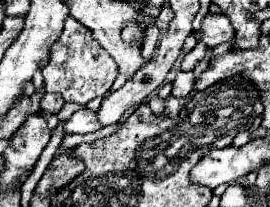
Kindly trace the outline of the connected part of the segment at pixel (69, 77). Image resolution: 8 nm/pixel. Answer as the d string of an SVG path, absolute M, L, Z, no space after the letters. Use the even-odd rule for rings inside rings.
M66 17L64 31L60 39L50 49L50 61L46 67L42 67L46 91L60 93L64 101L74 101L80 105L86 105L88 101L96 97L104 97L118 73L118 65L114 65L114 59L110 59L98 41L90 35L90 31L80 23L74 21L74 17Z

